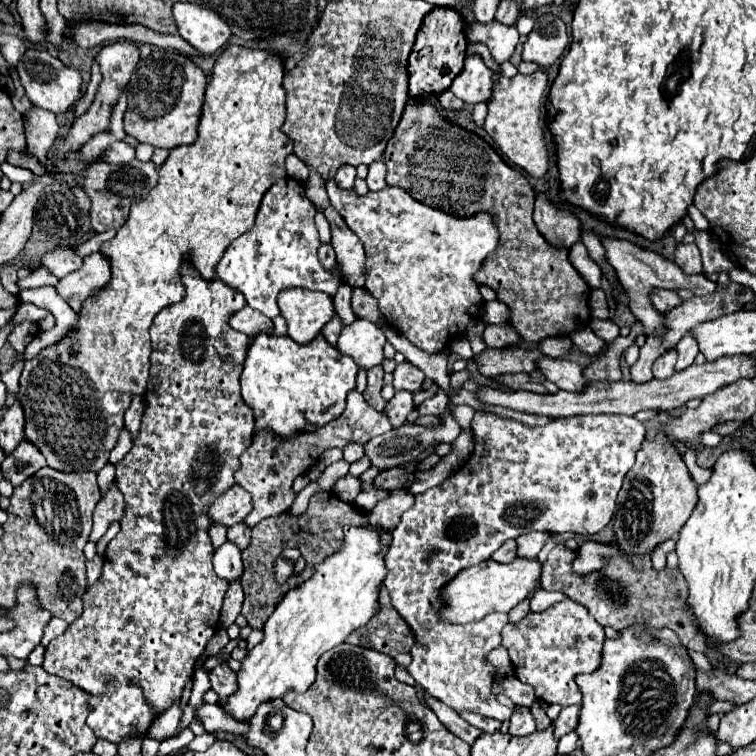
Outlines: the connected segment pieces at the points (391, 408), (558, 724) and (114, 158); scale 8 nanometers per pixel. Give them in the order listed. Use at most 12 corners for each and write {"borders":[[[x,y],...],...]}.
{"borders":[[[394,394],[386,406],[392,426],[402,426],[414,410],[412,394]],[[580,706],[562,708],[554,724],[554,736],[562,738],[578,724]],[[114,142],[102,160],[110,164],[126,164],[134,160],[134,148]]]}

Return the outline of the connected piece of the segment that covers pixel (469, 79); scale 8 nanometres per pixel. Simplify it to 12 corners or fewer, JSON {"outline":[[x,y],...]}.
{"outline":[[468,56],[450,92],[466,104],[492,98],[492,70]]}

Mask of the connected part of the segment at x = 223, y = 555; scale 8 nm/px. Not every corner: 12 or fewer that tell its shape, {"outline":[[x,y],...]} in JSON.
{"outline":[[234,544],[214,552],[214,570],[220,578],[236,582],[242,560]]}

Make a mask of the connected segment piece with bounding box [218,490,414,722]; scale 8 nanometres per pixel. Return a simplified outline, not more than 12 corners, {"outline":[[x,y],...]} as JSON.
{"outline":[[394,490],[346,526],[342,550],[290,590],[218,706],[248,722],[306,692],[316,662],[378,612],[376,528],[412,494]]}

